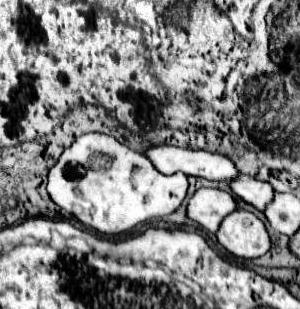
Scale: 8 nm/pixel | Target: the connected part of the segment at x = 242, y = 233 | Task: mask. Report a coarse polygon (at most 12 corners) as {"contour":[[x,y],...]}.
{"contour":[[248,210],[228,214],[216,238],[236,258],[270,250],[264,222]]}

